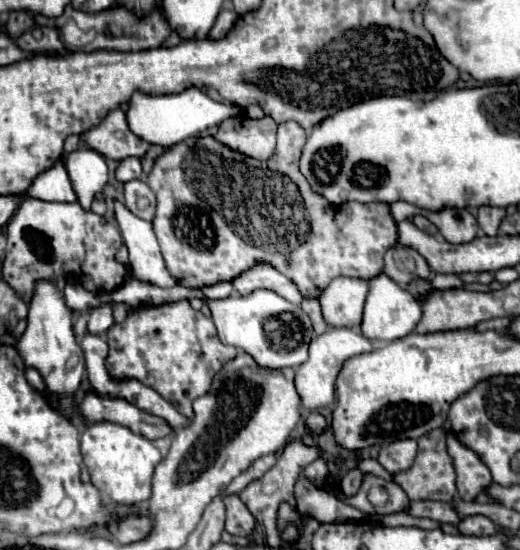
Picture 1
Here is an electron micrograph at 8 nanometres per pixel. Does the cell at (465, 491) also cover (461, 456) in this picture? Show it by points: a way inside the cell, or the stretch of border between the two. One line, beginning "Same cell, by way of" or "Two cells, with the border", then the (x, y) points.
Same cell, by way of (461, 475)

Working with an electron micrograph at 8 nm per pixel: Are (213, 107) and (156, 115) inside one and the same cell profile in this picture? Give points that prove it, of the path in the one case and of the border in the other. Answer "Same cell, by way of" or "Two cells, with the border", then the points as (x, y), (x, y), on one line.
Same cell, by way of (184, 111)

